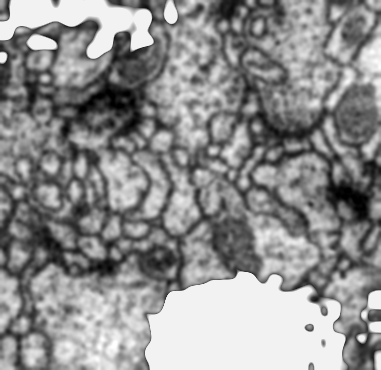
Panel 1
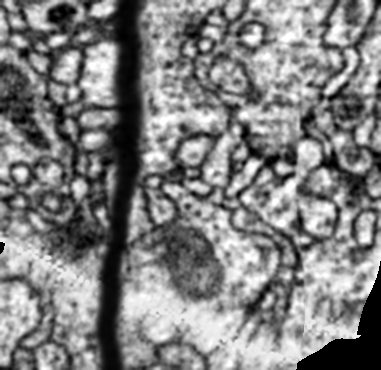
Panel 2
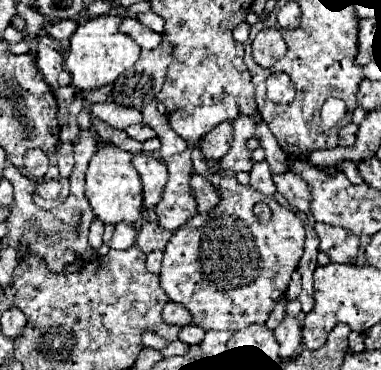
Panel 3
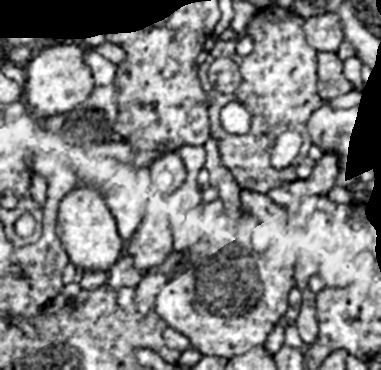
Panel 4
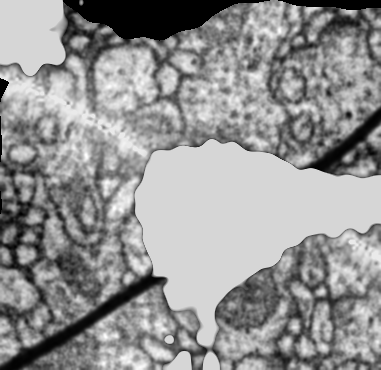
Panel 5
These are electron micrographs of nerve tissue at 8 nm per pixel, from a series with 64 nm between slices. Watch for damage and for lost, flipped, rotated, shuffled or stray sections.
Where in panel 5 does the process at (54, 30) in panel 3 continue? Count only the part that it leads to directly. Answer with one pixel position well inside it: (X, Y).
(79, 43)

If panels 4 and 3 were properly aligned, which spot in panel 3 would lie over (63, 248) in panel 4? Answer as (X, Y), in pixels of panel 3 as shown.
(91, 210)

